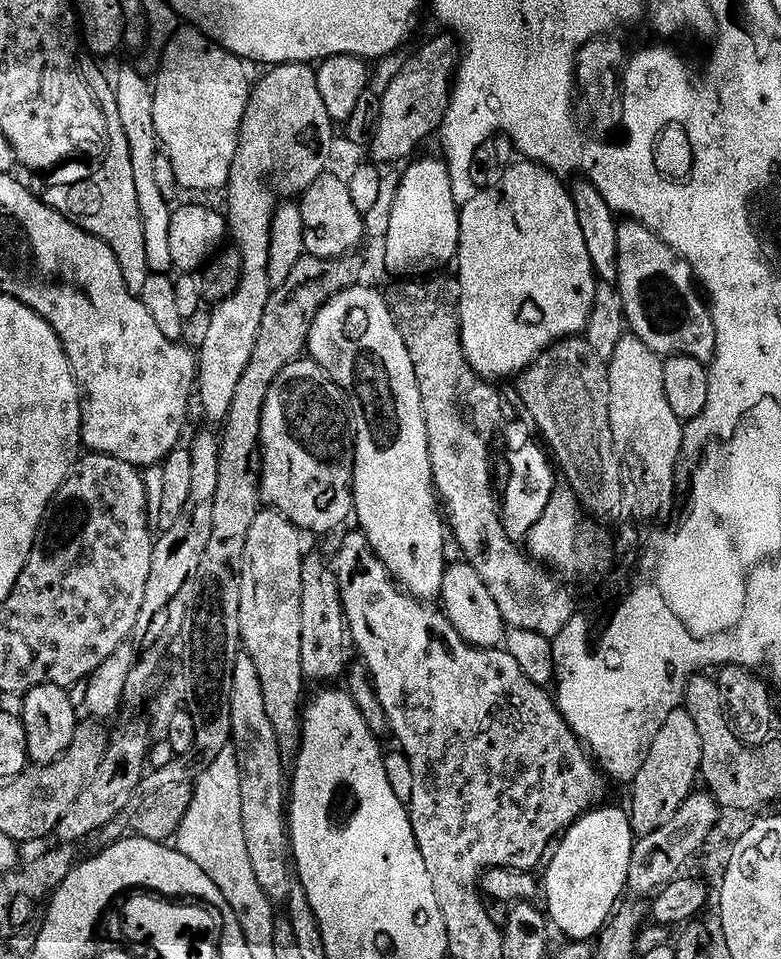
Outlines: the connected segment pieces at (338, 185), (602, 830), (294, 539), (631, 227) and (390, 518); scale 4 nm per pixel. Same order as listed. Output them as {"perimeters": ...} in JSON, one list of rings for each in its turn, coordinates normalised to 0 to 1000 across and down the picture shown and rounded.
{"perimeters":[[[[414,182],[397,194],[382,209],[389,237],[389,261],[396,267],[414,271],[433,271],[444,268],[461,253],[469,250],[466,227],[448,204],[446,190]]],[[[764,840],[758,846],[749,847],[743,854],[729,861],[727,867],[716,873],[709,884],[712,887],[709,895],[699,903],[697,913],[694,912],[694,938],[702,942],[699,954],[706,967],[711,971],[713,968],[720,975],[727,976],[722,978],[732,982],[753,982],[767,977],[773,971],[775,964],[790,950],[795,942],[794,933],[800,932],[804,925],[803,912],[807,910],[807,895],[812,879],[805,848],[799,843],[796,845],[773,842]]],[[[334,532],[325,540],[325,548],[320,548],[320,557],[315,557],[315,578],[312,579],[310,594],[307,595],[307,614],[310,615],[310,624],[307,625],[307,666],[310,668],[310,676],[320,686],[325,686],[325,694],[330,698],[330,707],[335,711],[335,725],[341,728],[341,745],[346,748],[346,757],[351,757],[351,765],[359,780],[359,789],[364,795],[378,794],[379,786],[384,782],[387,735],[392,730],[392,725],[389,726],[392,710],[389,700],[387,699],[385,681],[387,654],[383,648],[387,644],[387,590],[392,579],[392,571],[389,571],[388,565],[384,564],[384,559],[387,560],[385,552],[380,551],[378,546],[373,546],[362,536],[352,532]]],[[[800,228],[790,233],[789,244],[791,286],[787,299],[796,311],[799,332],[808,349],[832,361],[846,373],[882,371],[903,382],[909,381],[917,373],[917,345],[908,318],[894,303],[886,278],[826,234]]],[[[466,299],[446,300],[415,316],[399,337],[393,366],[398,374],[437,405],[446,418],[456,468],[456,485],[451,491],[451,525],[453,542],[461,545],[457,546],[460,554],[471,563],[478,578],[497,591],[497,597],[522,620],[544,628],[558,628],[563,625],[571,591],[571,542],[561,529],[561,517],[553,504],[540,411],[535,407],[530,377],[525,377],[525,365],[520,365],[520,357],[515,357],[515,348],[497,322],[493,306]]]]}

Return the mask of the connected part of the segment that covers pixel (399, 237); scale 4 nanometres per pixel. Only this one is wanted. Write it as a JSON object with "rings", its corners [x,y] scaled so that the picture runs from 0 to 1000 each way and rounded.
{"rings":[[[531,167],[515,179],[503,211],[503,221],[499,223],[498,242],[489,251],[492,275],[504,287],[512,288],[507,290],[552,289],[569,282],[572,275],[577,276],[584,270],[584,262],[589,259],[589,223],[577,201],[576,181],[572,180],[569,167]]]}

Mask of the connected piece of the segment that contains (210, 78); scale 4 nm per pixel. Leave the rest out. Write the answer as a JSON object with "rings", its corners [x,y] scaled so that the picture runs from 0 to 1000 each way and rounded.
{"rings":[[[227,31],[220,34],[214,46],[209,47],[207,57],[202,63],[202,74],[197,79],[197,91],[195,93],[197,106],[197,136],[201,137],[204,153],[207,155],[209,162],[215,165],[218,173],[223,175],[223,182],[232,197],[242,196],[246,200],[271,200],[275,196],[286,197],[294,186],[294,173],[300,173],[300,161],[305,156],[305,148],[307,147],[307,132],[310,131],[310,123],[315,119],[315,111],[318,109],[318,101],[320,99],[320,83],[318,88],[318,75],[314,64],[307,63],[300,56],[294,56],[283,50],[282,47],[271,45],[260,33],[250,31]]]}

